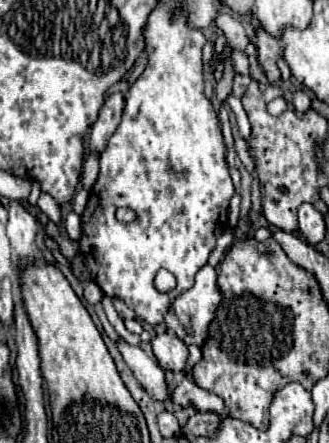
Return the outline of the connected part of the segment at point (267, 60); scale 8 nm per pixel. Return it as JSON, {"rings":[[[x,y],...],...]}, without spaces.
{"rings":[[[256,19],[254,21],[254,27],[256,27],[256,47],[258,47],[258,61],[268,77],[270,83],[276,83],[280,81],[280,69],[278,69],[278,59],[282,57],[282,47],[280,47],[280,41],[272,35],[268,35],[260,23]]]}

